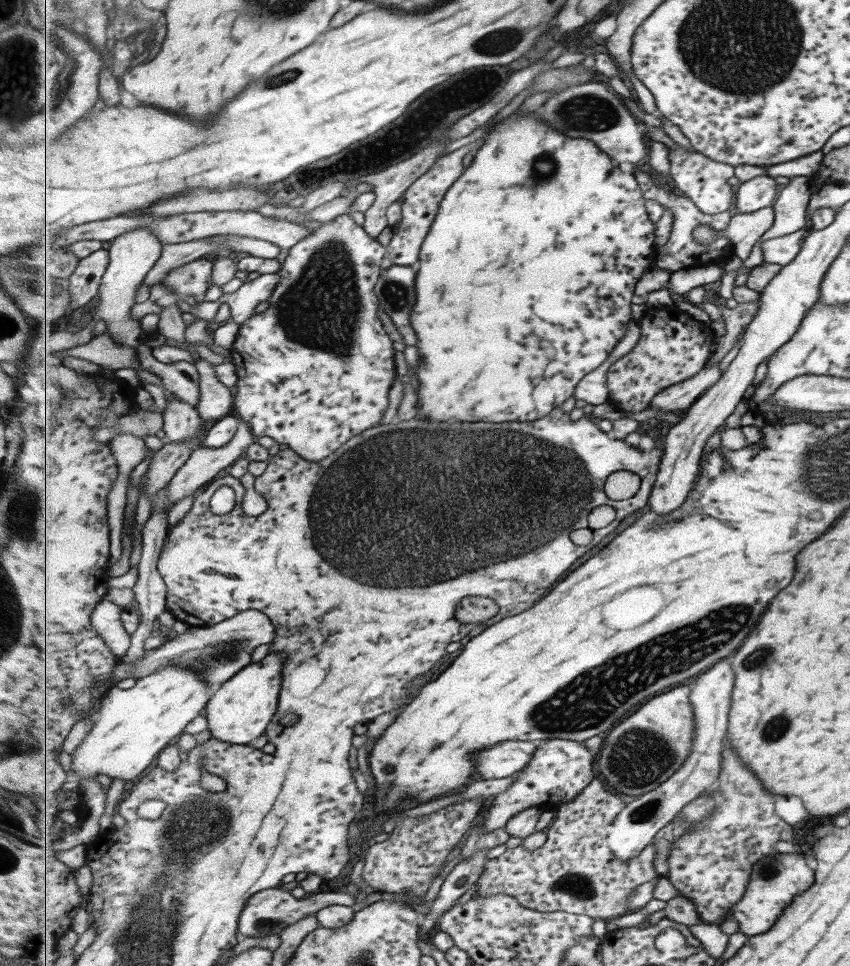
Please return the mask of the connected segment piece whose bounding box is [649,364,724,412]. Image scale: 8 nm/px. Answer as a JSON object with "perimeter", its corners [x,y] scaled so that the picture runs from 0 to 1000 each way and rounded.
{"perimeter":[[[845,377],[832,379],[825,386],[811,391],[811,394],[789,400],[788,403],[771,409],[764,423],[774,424],[776,422],[776,424],[806,427],[832,404],[839,402],[848,393],[851,387]]]}

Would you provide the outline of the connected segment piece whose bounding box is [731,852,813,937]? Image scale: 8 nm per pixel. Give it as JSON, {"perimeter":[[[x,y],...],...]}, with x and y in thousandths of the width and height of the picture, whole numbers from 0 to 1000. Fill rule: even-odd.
{"perimeter":[[[907,883],[898,887],[895,892],[888,894],[887,904],[884,905],[884,913],[874,927],[862,940],[860,948],[869,957],[869,964],[881,970],[892,970],[893,967],[902,967],[907,959],[914,954],[919,944],[935,932],[938,925],[942,925],[947,919],[952,919],[956,913],[956,901],[947,894],[942,884]]]}

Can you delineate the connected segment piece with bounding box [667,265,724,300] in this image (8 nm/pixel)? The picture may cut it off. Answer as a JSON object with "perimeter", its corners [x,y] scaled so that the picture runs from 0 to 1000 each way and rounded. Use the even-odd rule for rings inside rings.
{"perimeter":[[[846,274],[804,278],[789,283],[785,299],[794,311],[804,310],[812,300],[815,300],[815,298],[827,296],[827,294],[834,294],[834,292],[848,290],[851,284],[851,276]]]}

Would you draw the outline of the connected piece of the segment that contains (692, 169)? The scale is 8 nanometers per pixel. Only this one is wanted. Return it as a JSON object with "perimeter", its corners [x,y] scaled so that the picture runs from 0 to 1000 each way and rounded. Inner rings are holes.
{"perimeter":[[[798,150],[795,154],[787,155],[787,167],[794,196],[813,205],[829,222],[848,222],[861,215],[866,199],[862,199],[860,190],[855,190],[855,186],[865,182],[865,172],[860,169],[842,167],[816,154],[811,158]]]}

